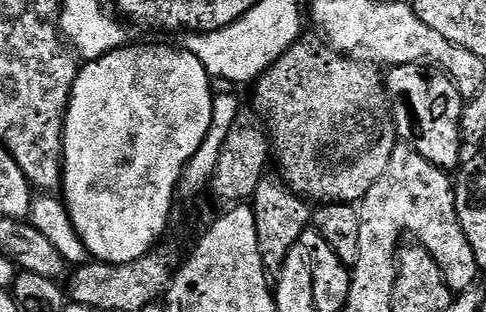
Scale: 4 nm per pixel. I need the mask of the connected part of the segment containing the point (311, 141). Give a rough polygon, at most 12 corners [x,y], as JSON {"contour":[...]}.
{"contour":[[299,39],[258,77],[281,183],[354,204],[396,147],[379,65]]}

